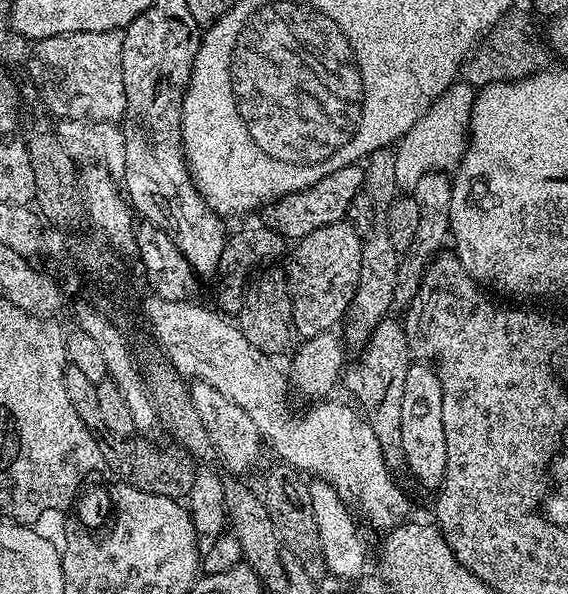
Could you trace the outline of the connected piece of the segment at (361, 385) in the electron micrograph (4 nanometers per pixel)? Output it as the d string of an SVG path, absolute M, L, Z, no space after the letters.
M393 316L382 318L381 323L369 335L369 341L363 347L361 362L348 367L349 390L361 401L360 409L371 424L383 456L390 467L400 467L403 462L403 388L407 381L407 372L411 365L411 355L404 325Z

